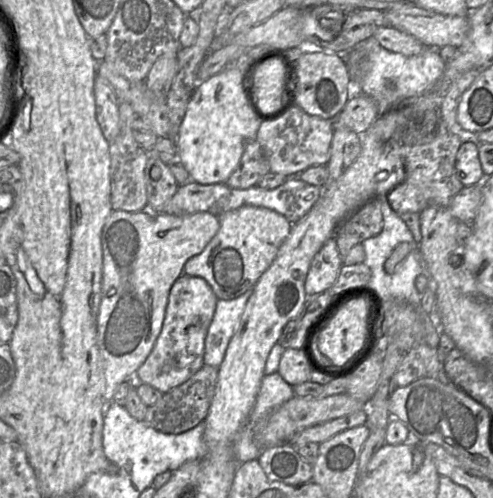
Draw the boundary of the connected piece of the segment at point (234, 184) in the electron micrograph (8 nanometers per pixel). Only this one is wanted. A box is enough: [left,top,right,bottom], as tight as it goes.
[226,140,269,189]

